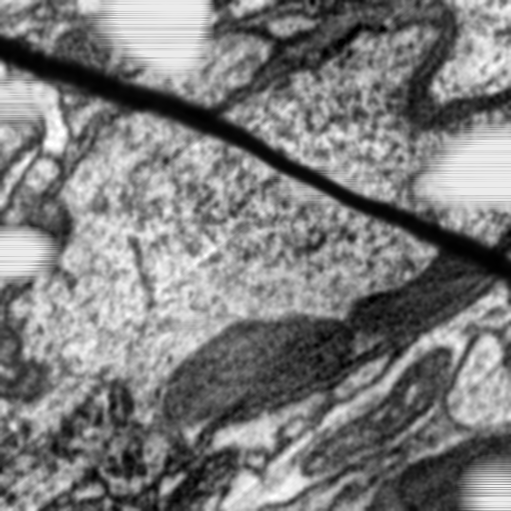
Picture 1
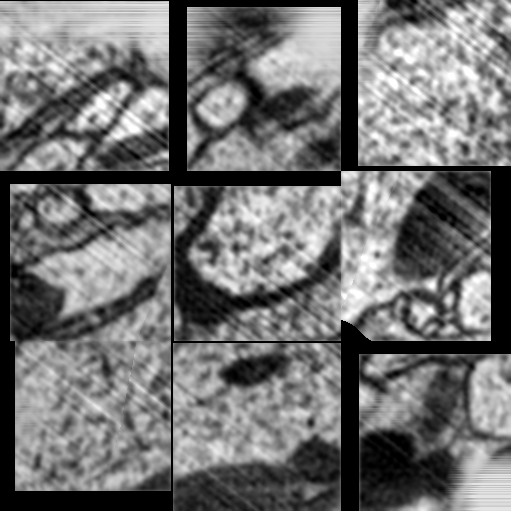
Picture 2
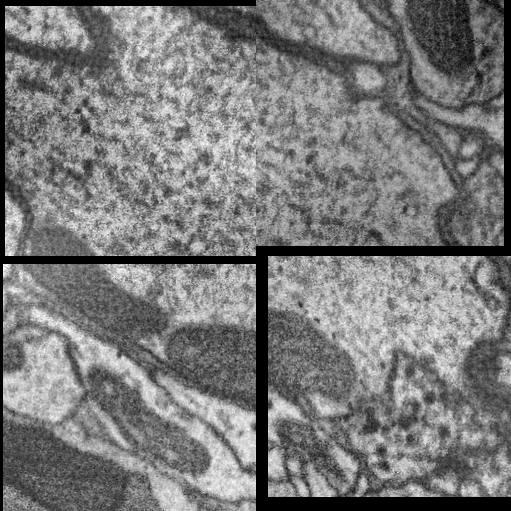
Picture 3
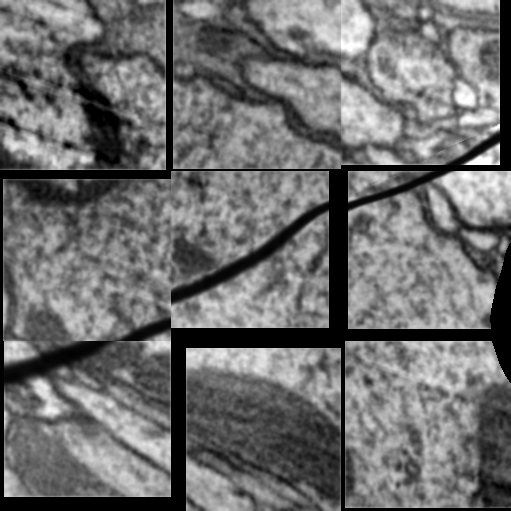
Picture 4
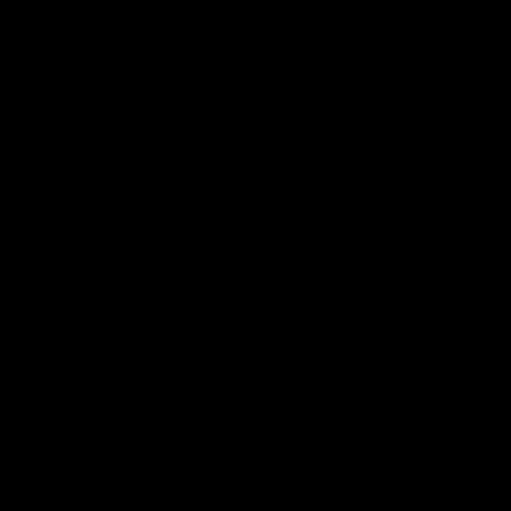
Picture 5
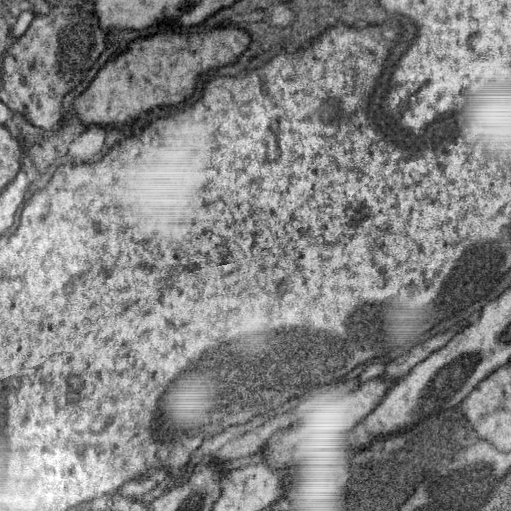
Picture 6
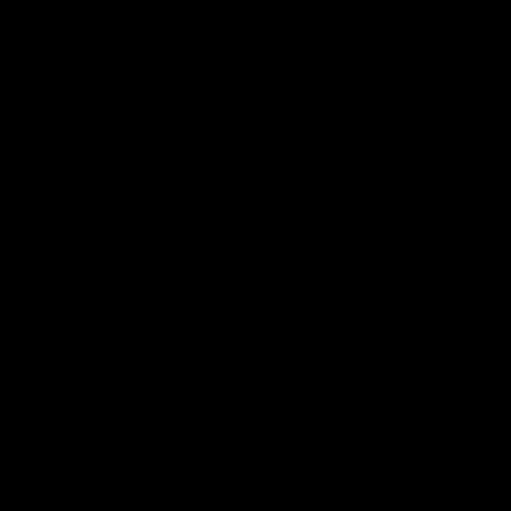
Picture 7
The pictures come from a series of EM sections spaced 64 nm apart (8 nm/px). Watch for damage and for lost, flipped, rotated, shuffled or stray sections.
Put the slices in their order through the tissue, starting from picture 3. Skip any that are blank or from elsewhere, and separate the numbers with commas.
3, 1, 6, 4, 2

